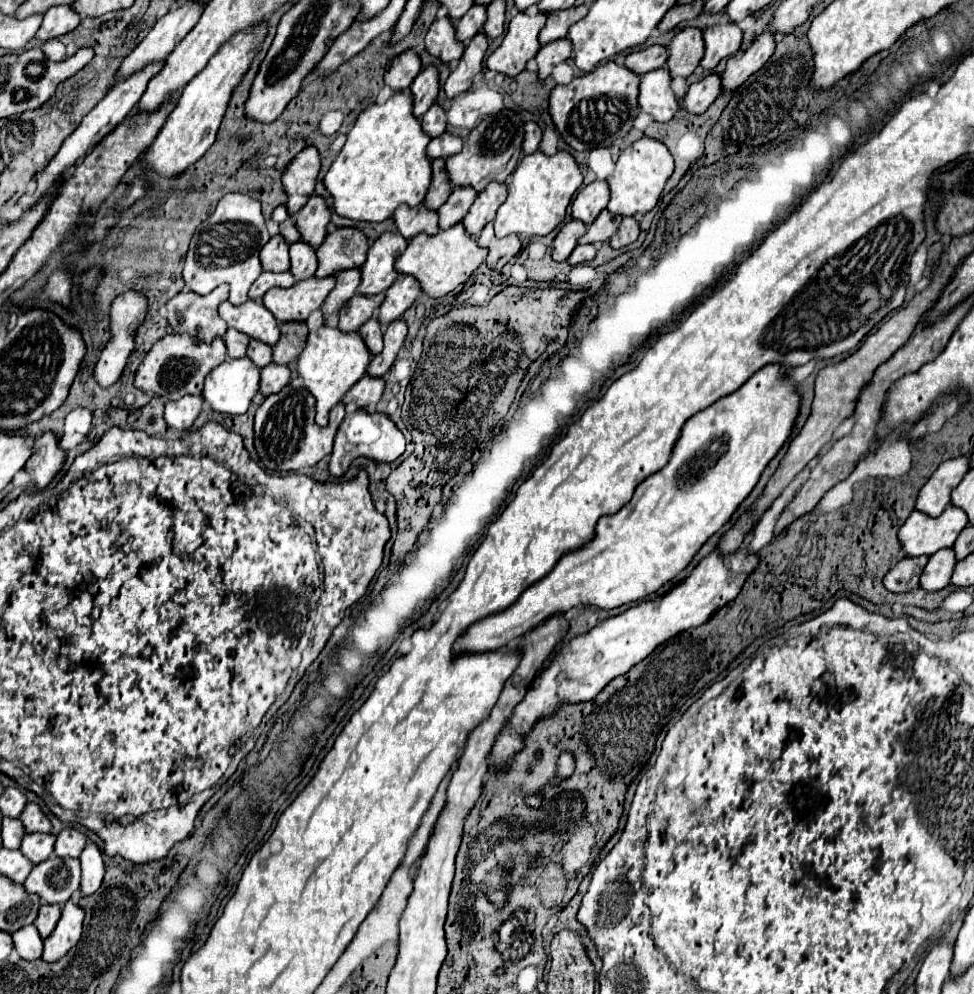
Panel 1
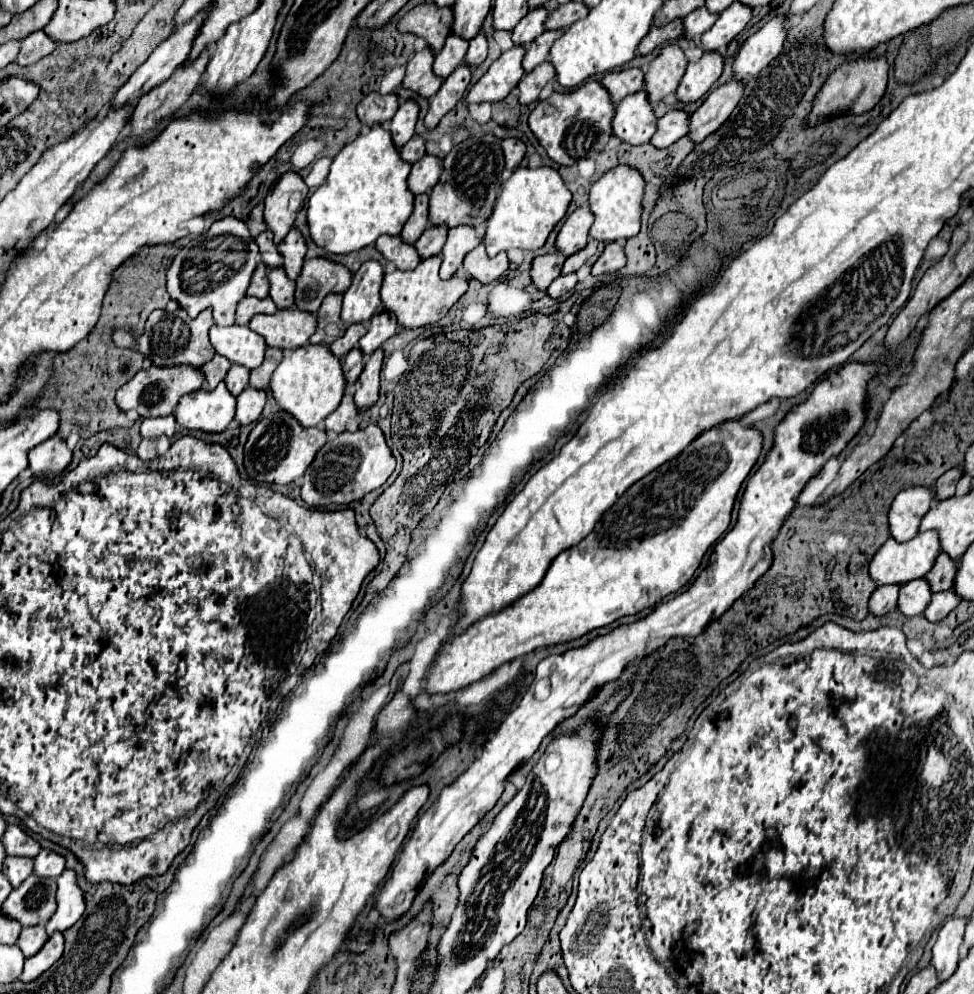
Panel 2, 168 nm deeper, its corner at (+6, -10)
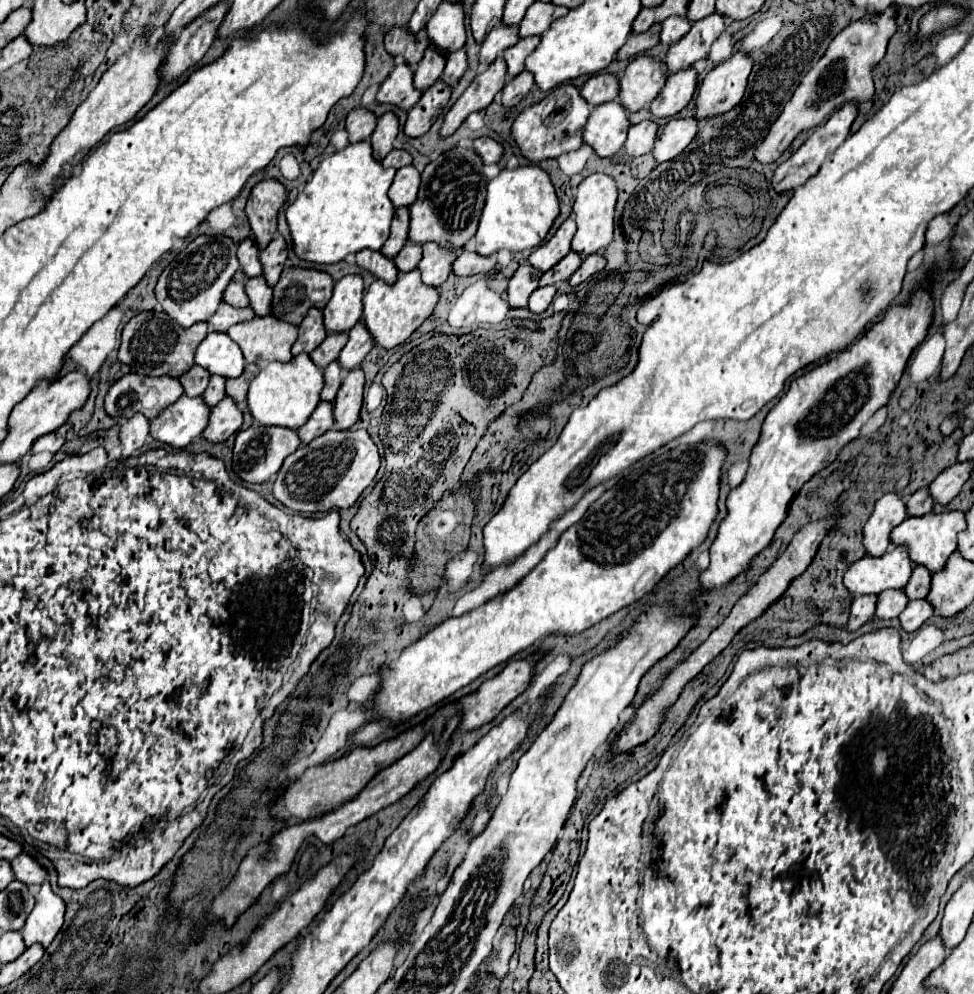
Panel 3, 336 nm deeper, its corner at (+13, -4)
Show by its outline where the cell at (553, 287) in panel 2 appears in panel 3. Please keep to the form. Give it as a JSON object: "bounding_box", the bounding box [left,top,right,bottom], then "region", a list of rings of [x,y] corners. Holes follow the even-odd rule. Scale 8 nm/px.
{"bounding_box":[528,286,556,314],"region":[[[556,286],[536,288],[536,290],[532,292],[532,296],[530,296],[530,302],[528,302],[530,310],[534,310],[534,312],[538,312],[538,314],[540,314],[540,312],[544,312],[544,310],[550,306],[550,302],[552,302],[554,294],[556,294]]]}

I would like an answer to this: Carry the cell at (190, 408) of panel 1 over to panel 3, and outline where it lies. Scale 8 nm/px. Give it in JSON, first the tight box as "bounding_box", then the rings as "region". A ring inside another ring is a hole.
{"bounding_box":[120,414,150,458],"region":[[[140,414],[122,422],[120,442],[124,444],[124,458],[134,456],[146,444],[146,440],[150,436],[148,428],[150,428],[150,420],[146,416],[140,416]]]}

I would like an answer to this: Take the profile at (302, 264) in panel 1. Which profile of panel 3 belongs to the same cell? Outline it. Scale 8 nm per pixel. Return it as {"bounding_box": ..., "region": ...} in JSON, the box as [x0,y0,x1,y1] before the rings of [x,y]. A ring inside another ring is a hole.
{"bounding_box":[246,276,272,316],"region":[[[264,276],[246,280],[246,294],[250,298],[250,306],[258,316],[268,316],[272,308],[272,288],[264,284]]]}

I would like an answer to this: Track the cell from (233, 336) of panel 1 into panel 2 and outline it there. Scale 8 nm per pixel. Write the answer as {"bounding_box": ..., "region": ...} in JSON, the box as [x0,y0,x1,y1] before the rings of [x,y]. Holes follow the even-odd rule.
{"bounding_box":[201,356,231,390],"region":[[[215,356],[211,362],[207,362],[207,364],[201,368],[201,374],[205,376],[203,388],[205,388],[205,390],[213,390],[213,388],[225,378],[229,366],[231,366],[231,364],[227,362],[227,358],[217,358],[217,356]]]}

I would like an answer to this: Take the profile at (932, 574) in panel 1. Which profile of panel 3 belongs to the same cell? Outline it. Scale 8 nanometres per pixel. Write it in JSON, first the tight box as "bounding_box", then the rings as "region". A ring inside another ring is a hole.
{"bounding_box":[876,588,908,618],"region":[[[902,588],[880,592],[878,604],[876,604],[876,616],[878,618],[896,618],[906,608],[906,604],[908,604],[908,596],[904,596]]]}

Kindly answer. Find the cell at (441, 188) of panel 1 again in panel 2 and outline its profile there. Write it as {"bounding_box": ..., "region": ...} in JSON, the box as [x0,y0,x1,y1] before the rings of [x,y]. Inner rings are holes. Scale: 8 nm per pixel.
{"bounding_box":[401,194,429,244],"region":[[[429,194],[415,196],[413,212],[401,230],[401,240],[407,244],[417,242],[419,236],[427,230],[427,198],[429,198]]]}

